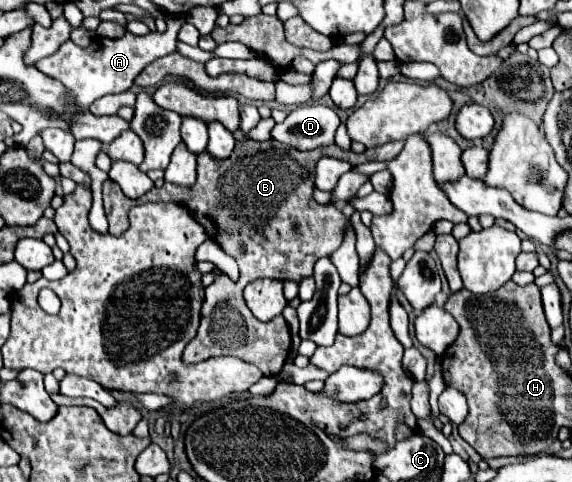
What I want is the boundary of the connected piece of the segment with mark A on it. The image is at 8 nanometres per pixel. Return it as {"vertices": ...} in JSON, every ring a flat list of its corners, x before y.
{"vertices":[[167,17,167,31,165,33,149,33,143,37,137,37,133,33,125,33,119,39,107,39,107,37,97,37,93,39,93,43,89,47,79,47,73,41,65,41,57,53,53,53,51,57,41,59,35,67,61,81,67,83,67,91,75,93,75,99,79,105,89,107,97,97,103,97,107,93,121,93,127,91,135,77,155,59,165,57,169,53,175,51,177,45,177,33,179,27,183,25,183,17]]}

